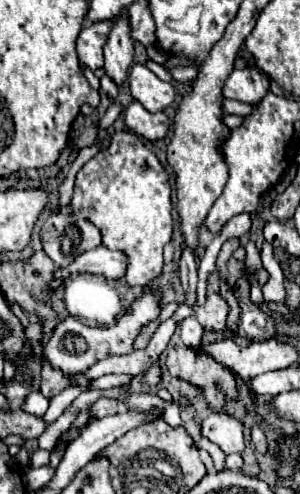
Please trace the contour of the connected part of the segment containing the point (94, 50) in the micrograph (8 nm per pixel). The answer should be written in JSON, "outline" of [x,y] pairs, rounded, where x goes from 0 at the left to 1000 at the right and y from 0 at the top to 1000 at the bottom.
{"outline":[[[333,43],[333,47],[300,47],[267,63],[267,75],[253,79],[253,103],[260,119],[320,144],[327,136],[347,132],[347,111],[340,95],[373,63],[373,43]]]}

